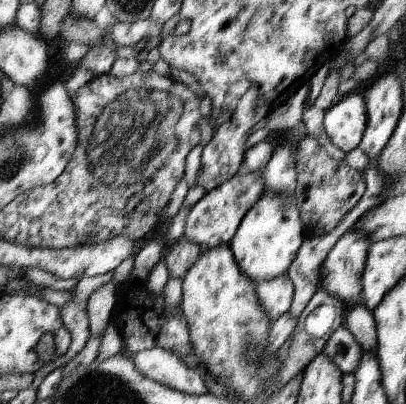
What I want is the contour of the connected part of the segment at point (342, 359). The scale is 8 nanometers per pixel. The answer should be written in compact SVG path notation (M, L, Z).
M340 326L329 337L323 352L338 364L344 374L355 373L364 353L362 346L346 326Z

